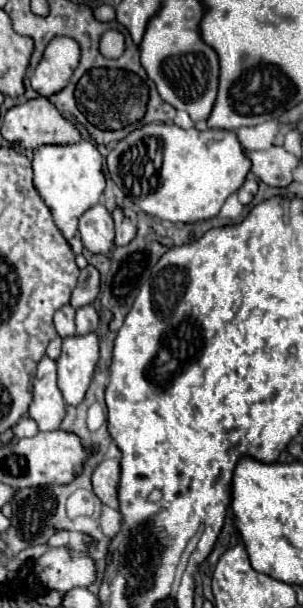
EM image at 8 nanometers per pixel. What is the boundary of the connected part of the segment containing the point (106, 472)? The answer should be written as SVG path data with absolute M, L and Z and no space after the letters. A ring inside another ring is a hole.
M105 459L93 473L93 491L103 501L103 505L119 509L117 503L117 483L119 483L121 467L119 459Z

